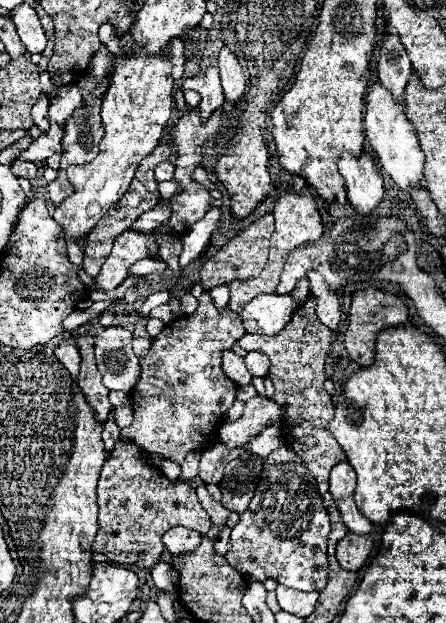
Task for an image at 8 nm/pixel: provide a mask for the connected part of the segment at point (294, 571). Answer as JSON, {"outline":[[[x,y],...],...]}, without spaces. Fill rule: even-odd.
{"outline":[[[281,444],[271,452],[263,464],[261,484],[257,486],[249,508],[239,514],[239,522],[231,530],[231,550],[225,558],[241,576],[245,576],[245,580],[265,582],[267,578],[273,578],[295,590],[321,592],[329,580],[327,536],[331,524],[317,482],[287,444]]]}

